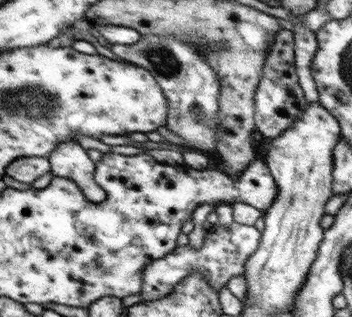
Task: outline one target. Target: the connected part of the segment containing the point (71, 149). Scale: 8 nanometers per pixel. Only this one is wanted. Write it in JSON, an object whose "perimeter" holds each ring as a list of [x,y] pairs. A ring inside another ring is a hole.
{"perimeter":[[[75,141],[60,143],[50,152],[49,162],[55,176],[70,178],[77,182],[91,202],[103,202],[106,192],[94,181],[95,163]]]}

